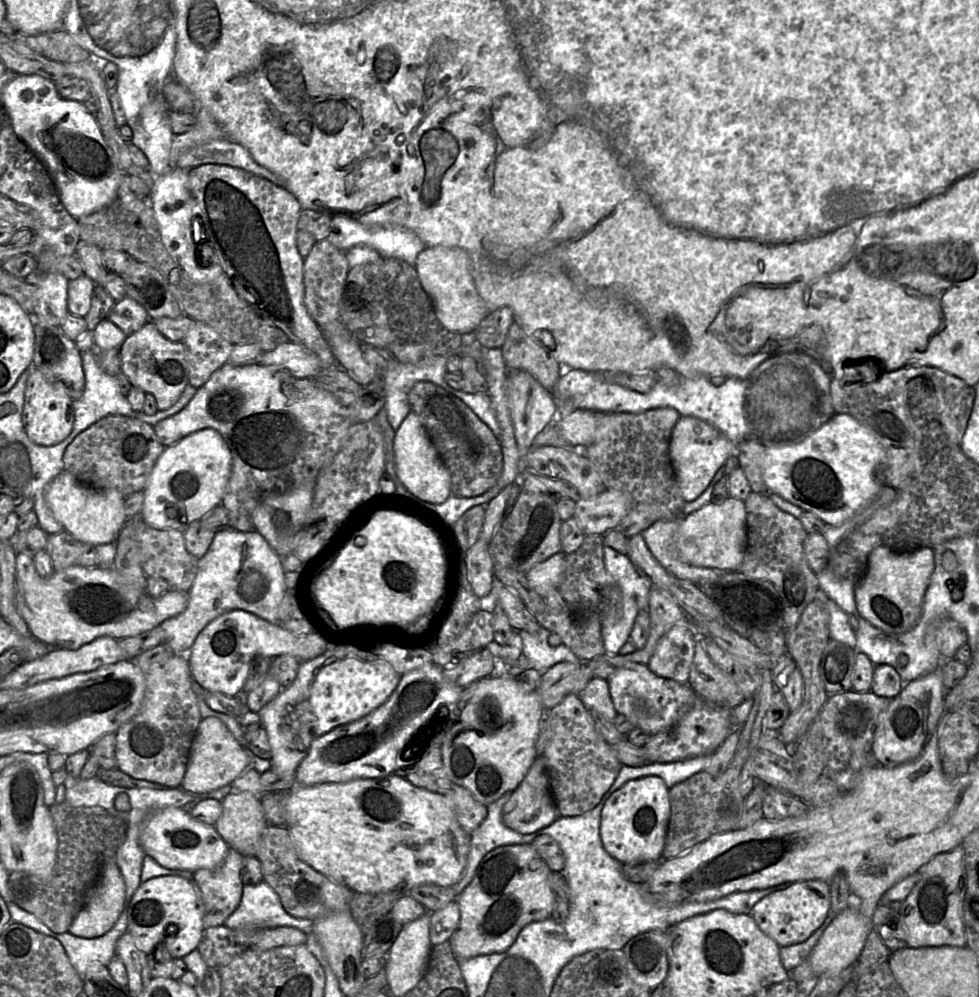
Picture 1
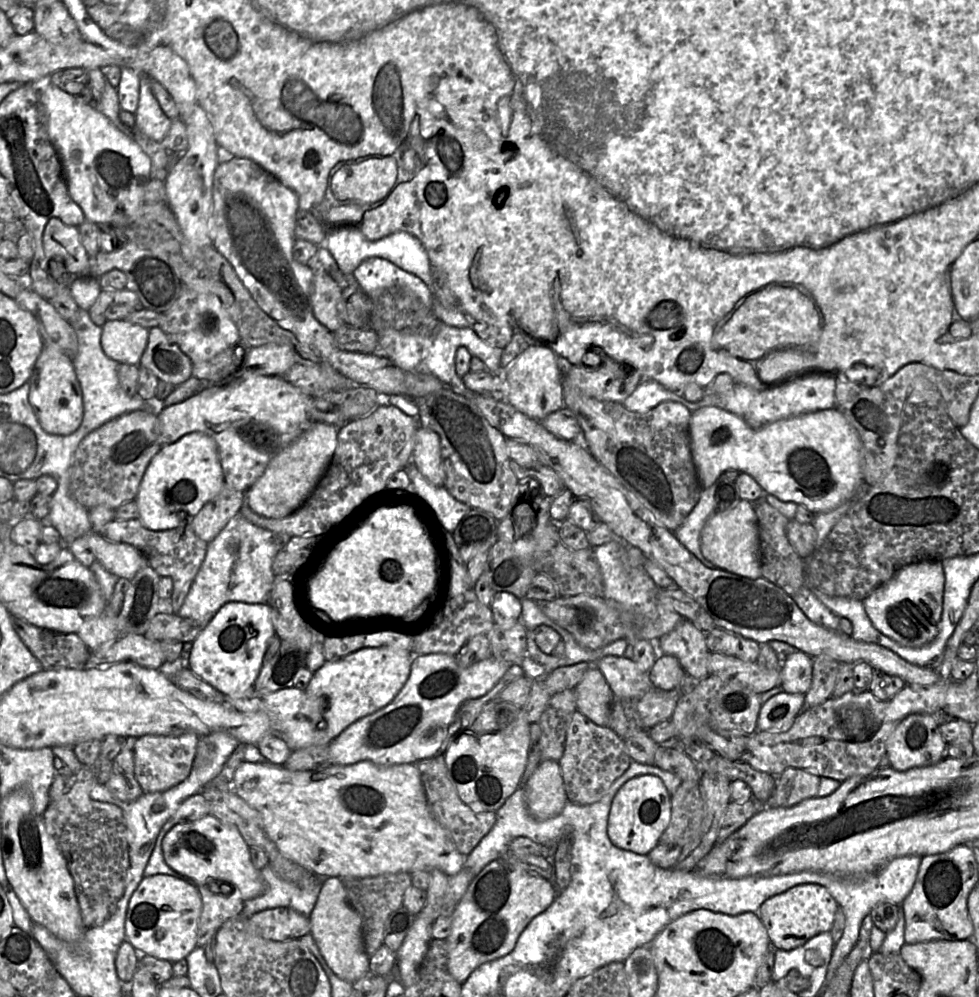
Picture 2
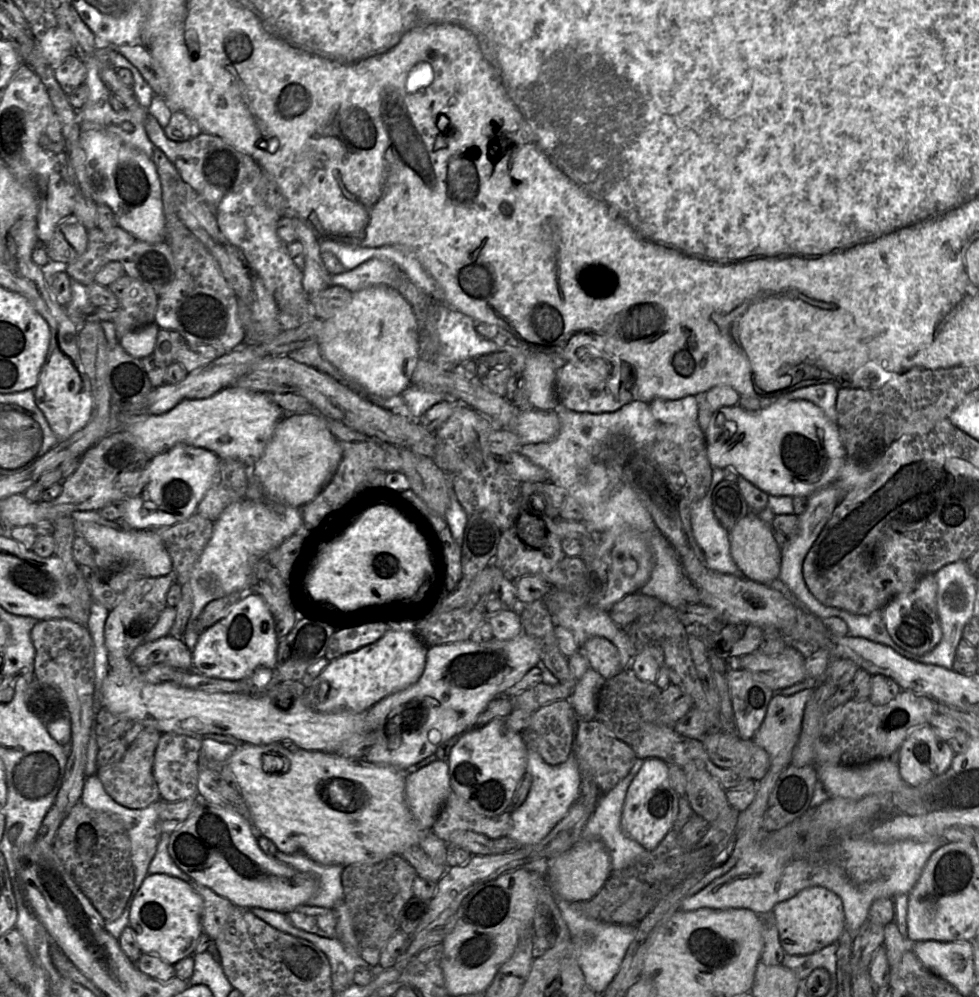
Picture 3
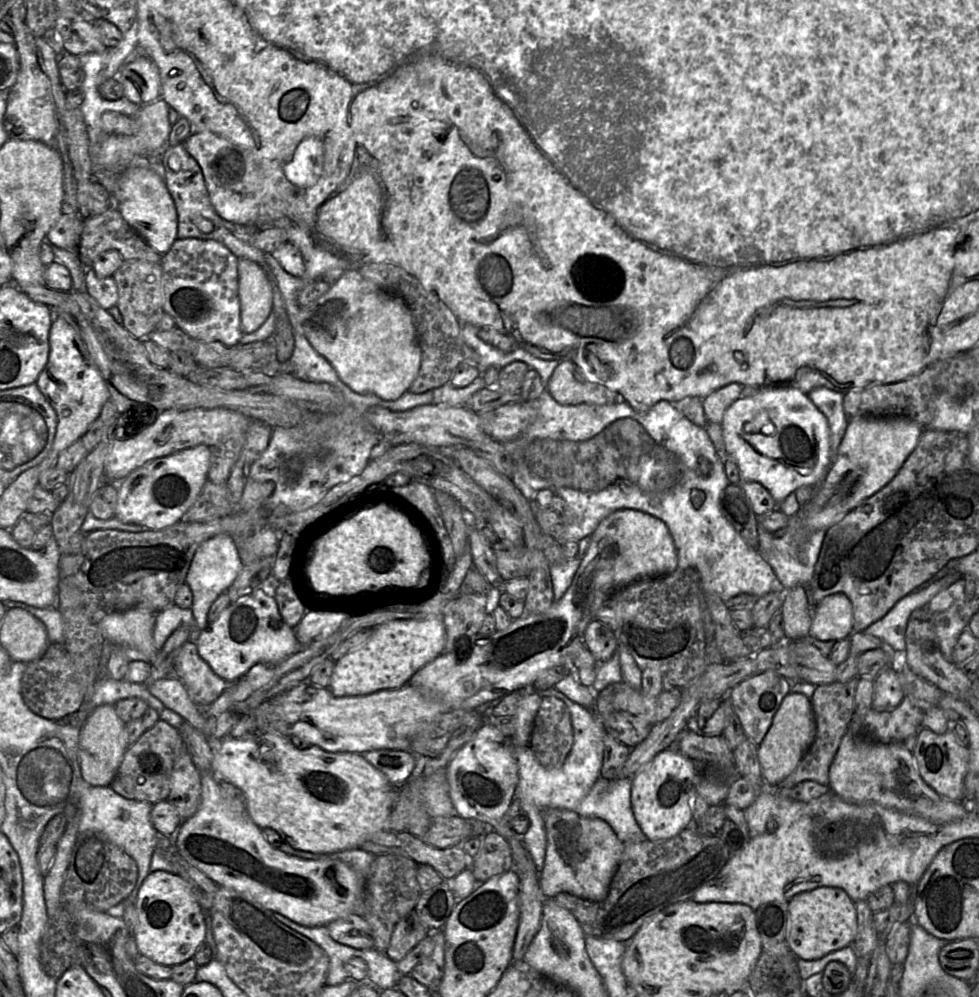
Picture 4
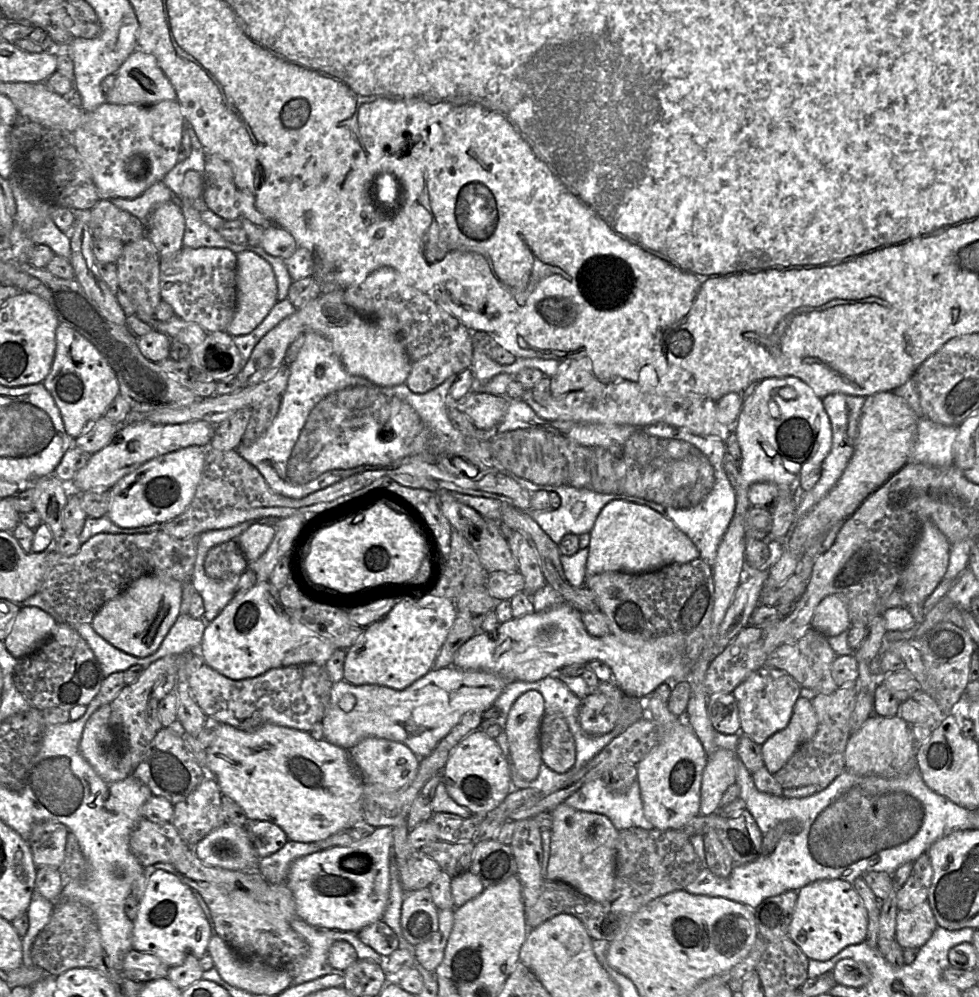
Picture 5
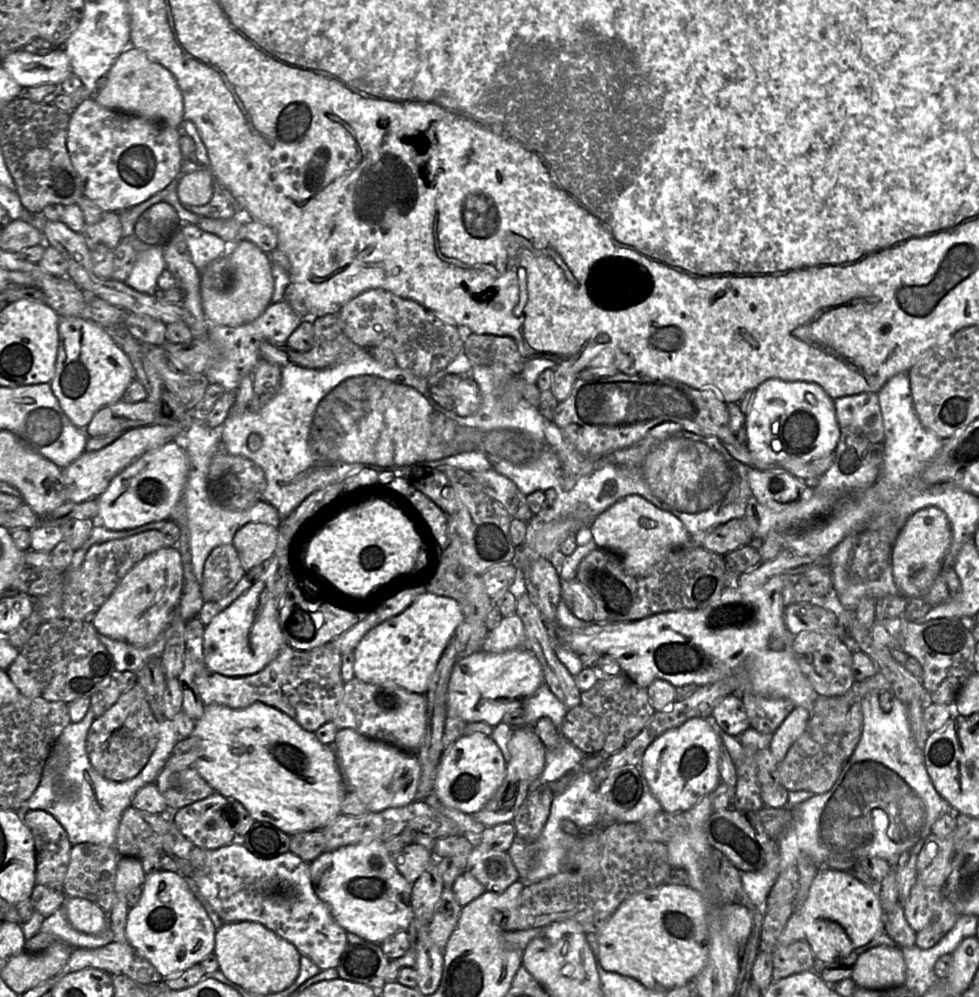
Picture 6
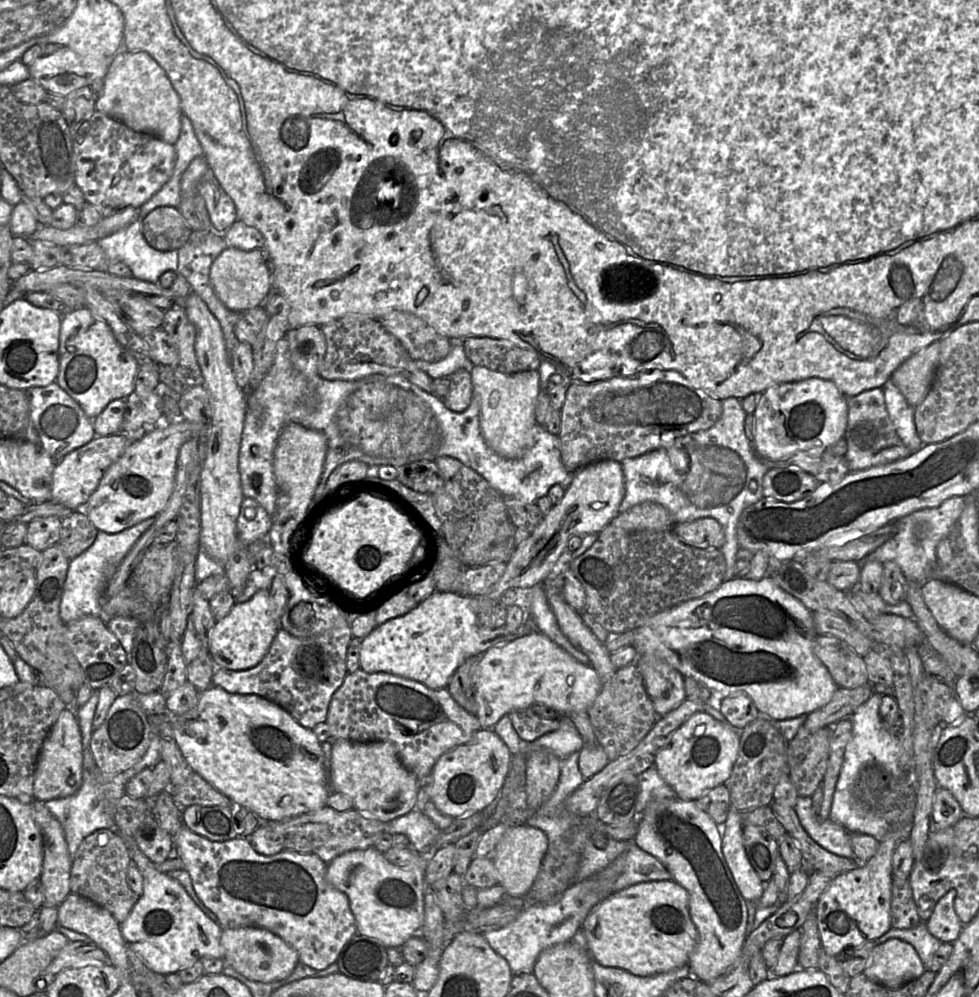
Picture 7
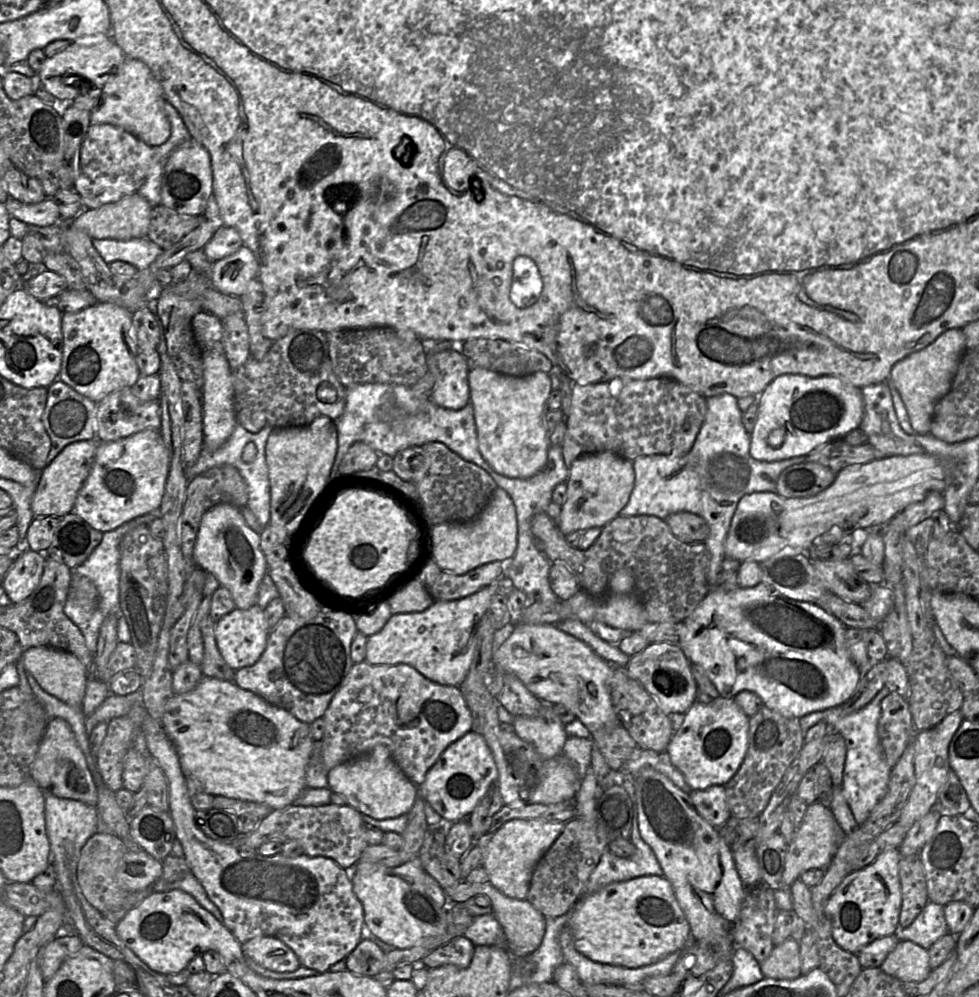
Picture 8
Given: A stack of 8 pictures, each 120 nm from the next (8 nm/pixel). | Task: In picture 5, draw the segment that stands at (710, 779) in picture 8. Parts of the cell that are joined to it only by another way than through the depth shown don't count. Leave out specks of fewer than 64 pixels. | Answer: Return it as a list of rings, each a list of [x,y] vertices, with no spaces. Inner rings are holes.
[[[655,693],[646,697],[654,721],[667,732],[661,743],[637,763],[643,811],[653,828],[677,830],[700,814],[701,781],[708,755],[684,716],[674,715]]]

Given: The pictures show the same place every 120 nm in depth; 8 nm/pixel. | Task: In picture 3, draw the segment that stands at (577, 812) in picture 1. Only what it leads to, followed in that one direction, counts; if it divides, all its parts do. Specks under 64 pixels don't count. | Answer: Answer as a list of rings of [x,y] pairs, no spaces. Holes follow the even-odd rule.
[[[595,720],[578,721],[572,752],[579,761],[582,781],[583,771],[590,770],[601,792],[608,792],[627,777],[636,760],[635,753],[627,743],[617,738],[605,725]]]

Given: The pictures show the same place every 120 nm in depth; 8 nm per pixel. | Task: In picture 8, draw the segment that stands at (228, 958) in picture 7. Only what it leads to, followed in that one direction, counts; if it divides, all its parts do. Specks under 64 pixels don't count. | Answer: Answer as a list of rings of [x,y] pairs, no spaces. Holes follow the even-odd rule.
[[[255,937],[242,943],[245,957],[275,972],[293,972],[300,967],[295,952],[275,937]]]

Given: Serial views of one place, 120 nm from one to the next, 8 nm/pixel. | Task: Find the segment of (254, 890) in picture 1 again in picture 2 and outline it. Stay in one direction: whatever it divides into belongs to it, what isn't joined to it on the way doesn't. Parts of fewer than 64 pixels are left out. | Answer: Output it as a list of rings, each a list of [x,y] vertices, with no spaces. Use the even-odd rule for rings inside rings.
[[[269,864],[261,870],[264,891],[257,897],[245,901],[244,917],[266,909],[277,907],[290,908],[310,917],[317,902],[322,884],[296,885],[279,878]]]

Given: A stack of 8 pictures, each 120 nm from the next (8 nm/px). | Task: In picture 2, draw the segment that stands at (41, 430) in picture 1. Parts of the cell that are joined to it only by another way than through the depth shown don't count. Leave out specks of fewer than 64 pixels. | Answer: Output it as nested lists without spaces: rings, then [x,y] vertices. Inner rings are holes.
[[[44,345],[28,383],[29,402],[47,433],[69,435],[77,430],[83,418],[83,400],[73,358],[56,347]]]

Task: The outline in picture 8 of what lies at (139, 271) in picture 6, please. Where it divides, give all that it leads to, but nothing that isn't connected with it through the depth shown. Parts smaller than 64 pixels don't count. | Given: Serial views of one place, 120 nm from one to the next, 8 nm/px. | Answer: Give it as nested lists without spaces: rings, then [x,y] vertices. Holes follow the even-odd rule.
[[[133,238],[130,240],[92,239],[93,246],[108,264],[123,261],[132,264],[138,271],[147,269],[164,250],[147,238]]]

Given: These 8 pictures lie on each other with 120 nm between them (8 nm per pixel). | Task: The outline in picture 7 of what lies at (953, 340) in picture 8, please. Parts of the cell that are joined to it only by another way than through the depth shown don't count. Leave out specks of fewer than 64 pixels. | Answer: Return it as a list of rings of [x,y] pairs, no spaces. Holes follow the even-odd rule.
[[[941,340],[922,348],[892,373],[891,379],[907,402],[915,408],[926,397],[938,364]]]

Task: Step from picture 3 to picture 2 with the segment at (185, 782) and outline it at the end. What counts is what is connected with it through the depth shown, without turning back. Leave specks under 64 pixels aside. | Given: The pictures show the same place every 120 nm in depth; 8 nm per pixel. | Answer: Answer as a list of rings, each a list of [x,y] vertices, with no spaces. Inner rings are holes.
[[[193,733],[138,737],[134,746],[134,773],[144,793],[165,791],[186,780],[191,773],[199,741],[200,737]]]

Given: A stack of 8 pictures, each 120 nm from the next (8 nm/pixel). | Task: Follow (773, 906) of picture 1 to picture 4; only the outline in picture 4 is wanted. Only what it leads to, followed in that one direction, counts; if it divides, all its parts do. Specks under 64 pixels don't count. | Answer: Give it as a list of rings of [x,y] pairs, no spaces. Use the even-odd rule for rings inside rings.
[[[821,887],[796,895],[788,901],[787,944],[802,960],[819,960],[851,946],[857,934],[856,903],[841,888]]]

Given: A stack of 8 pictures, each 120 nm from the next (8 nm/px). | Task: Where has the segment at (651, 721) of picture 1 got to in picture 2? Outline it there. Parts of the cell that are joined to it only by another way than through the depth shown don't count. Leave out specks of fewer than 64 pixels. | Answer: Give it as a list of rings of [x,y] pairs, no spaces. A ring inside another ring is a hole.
[[[606,656],[594,664],[603,674],[615,697],[641,699],[653,689],[650,673],[641,671],[633,660]]]

